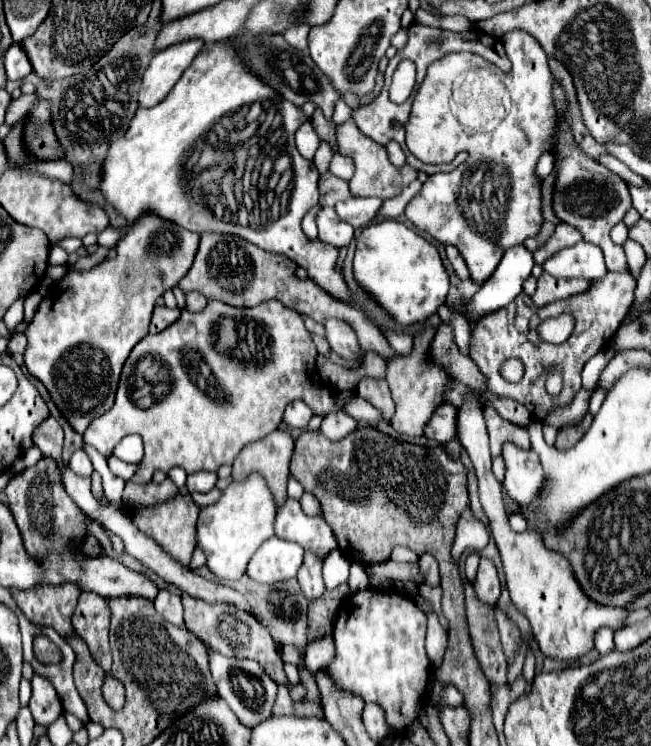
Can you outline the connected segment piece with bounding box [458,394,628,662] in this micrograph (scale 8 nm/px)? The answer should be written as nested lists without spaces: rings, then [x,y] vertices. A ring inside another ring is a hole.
[[[472,394],[466,396],[464,406],[458,410],[458,438],[460,438],[460,444],[468,450],[474,464],[474,470],[478,476],[478,488],[480,488],[480,502],[488,516],[492,538],[496,540],[496,546],[504,562],[506,584],[514,606],[530,620],[534,640],[544,656],[560,662],[572,662],[582,658],[594,648],[594,636],[600,628],[610,628],[616,632],[618,628],[624,626],[624,620],[628,618],[628,610],[594,604],[594,600],[590,600],[582,592],[578,580],[574,580],[574,570],[570,568],[570,562],[566,560],[566,556],[554,550],[546,550],[538,532],[526,530],[518,534],[510,528],[508,514],[502,504],[502,486],[492,474],[486,422],[482,416],[482,408]]]

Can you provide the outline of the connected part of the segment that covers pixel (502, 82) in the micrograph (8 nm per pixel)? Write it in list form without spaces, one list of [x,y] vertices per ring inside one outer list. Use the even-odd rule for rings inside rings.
[[[522,30],[508,32],[504,38],[506,54],[512,62],[512,70],[508,74],[474,54],[446,54],[430,64],[428,74],[416,92],[410,120],[406,122],[406,146],[418,160],[442,164],[450,162],[460,150],[470,154],[470,158],[452,172],[428,176],[418,196],[408,202],[406,218],[438,242],[456,246],[476,282],[486,282],[492,276],[502,254],[510,246],[522,244],[526,238],[540,232],[544,222],[540,206],[542,182],[536,176],[536,164],[538,158],[552,148],[556,132],[556,108],[552,96],[554,78],[548,68],[548,56],[544,56],[542,46]]]

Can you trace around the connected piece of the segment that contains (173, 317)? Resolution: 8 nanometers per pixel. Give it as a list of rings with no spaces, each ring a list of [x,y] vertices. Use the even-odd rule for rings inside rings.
[[[156,306],[152,314],[152,324],[150,324],[150,334],[158,334],[166,330],[170,324],[174,324],[180,318],[178,308],[168,308],[168,306]]]

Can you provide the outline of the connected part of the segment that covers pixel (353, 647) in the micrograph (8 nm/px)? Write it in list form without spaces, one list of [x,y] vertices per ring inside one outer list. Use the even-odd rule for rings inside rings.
[[[364,590],[354,592],[346,598],[338,612],[338,620],[332,632],[336,656],[324,666],[324,672],[330,680],[352,694],[362,696],[362,700],[374,702],[382,708],[386,724],[394,730],[406,730],[422,712],[428,698],[428,680],[430,680],[430,660],[424,650],[426,638],[426,616],[416,608],[416,604],[402,594],[396,592],[380,592],[380,590]]]

